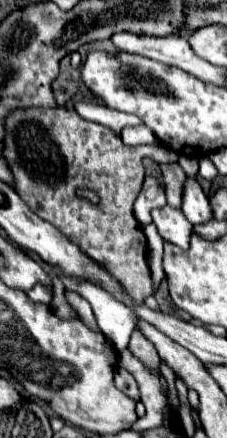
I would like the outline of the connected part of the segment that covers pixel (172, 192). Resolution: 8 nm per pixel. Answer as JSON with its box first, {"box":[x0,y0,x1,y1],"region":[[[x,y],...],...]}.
{"box":[161,163,185,207],"region":[[[161,163],[163,173],[163,187],[167,193],[167,205],[181,207],[181,193],[183,193],[183,179],[185,173],[179,163]]]}

